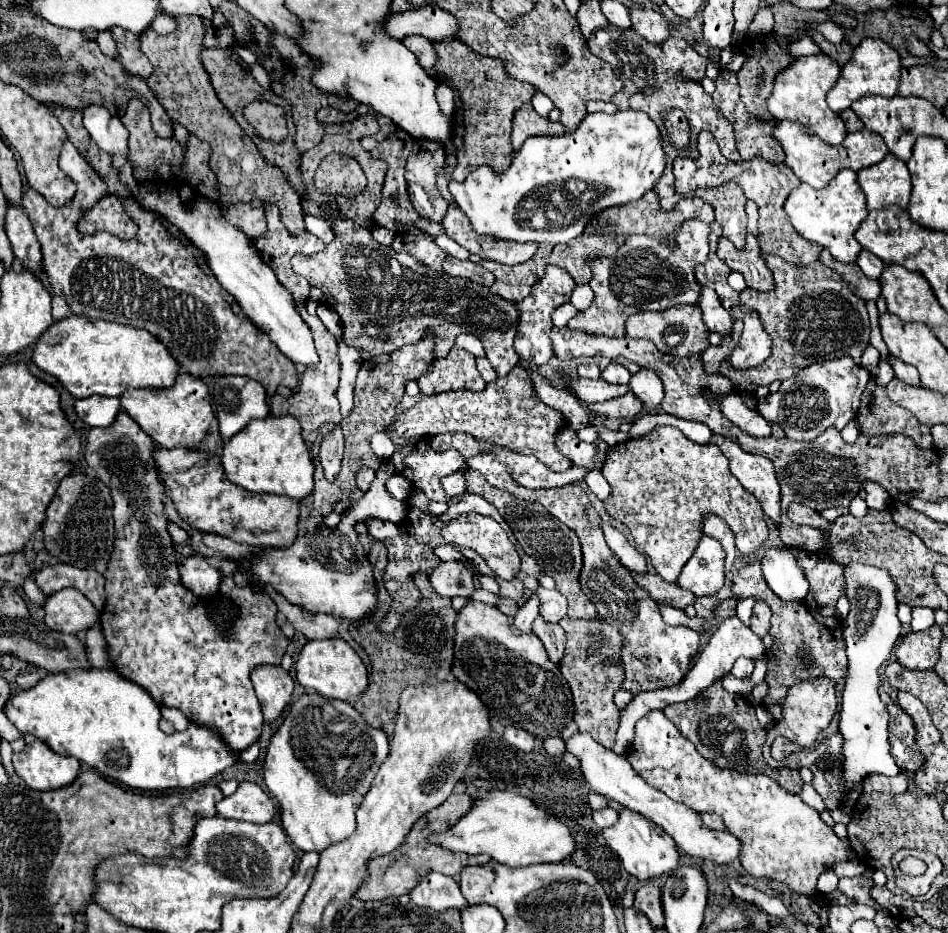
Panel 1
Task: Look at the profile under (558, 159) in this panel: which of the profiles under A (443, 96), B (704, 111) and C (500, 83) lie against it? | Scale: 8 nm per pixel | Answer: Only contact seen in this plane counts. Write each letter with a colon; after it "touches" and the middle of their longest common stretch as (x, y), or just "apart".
A: apart
B: touches (644, 113)
C: touches (477, 167)

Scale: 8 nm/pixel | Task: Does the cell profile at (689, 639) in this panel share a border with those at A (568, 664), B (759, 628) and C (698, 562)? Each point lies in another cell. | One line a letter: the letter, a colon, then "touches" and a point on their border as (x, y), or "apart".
A: touches (622, 646)
B: apart
C: apart

